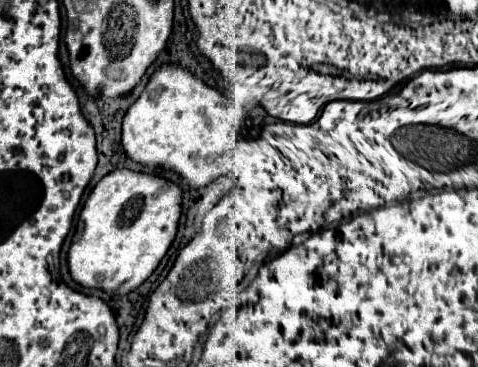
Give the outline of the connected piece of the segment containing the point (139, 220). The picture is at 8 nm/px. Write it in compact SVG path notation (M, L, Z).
M127 168L113 170L103 180L99 180L99 184L93 188L93 192L85 200L83 210L79 214L75 236L69 246L69 254L67 254L67 266L69 266L69 274L73 282L83 288L93 288L93 290L117 294L117 296L133 292L155 272L155 268L167 254L177 234L179 216L181 216L179 186L163 178L133 172Z

